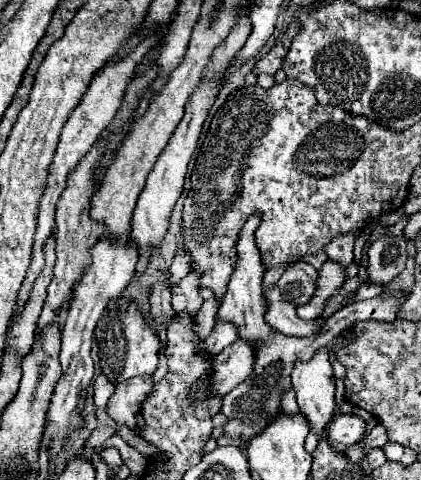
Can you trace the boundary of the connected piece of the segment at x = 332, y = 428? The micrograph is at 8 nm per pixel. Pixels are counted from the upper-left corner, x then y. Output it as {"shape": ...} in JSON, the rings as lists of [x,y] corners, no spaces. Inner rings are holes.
{"shape":[[[337,414],[329,424],[327,432],[329,432],[329,440],[337,440],[341,446],[351,446],[363,438],[365,420],[355,414],[353,416]]]}

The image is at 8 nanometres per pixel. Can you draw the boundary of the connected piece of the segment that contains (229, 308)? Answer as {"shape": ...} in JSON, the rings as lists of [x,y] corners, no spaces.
{"shape":[[[251,216],[251,220],[247,220],[247,224],[241,230],[241,236],[237,242],[239,260],[237,260],[235,272],[227,284],[227,294],[223,298],[223,304],[219,306],[219,318],[231,320],[231,324],[235,324],[235,328],[239,328],[239,338],[251,340],[251,344],[255,344],[255,368],[253,368],[251,376],[247,380],[243,380],[243,384],[233,388],[227,396],[223,396],[223,406],[221,406],[221,414],[227,418],[227,424],[223,426],[223,436],[237,438],[245,446],[251,442],[251,438],[255,438],[259,432],[263,432],[263,428],[267,428],[269,422],[273,422],[279,416],[281,396],[287,390],[291,390],[291,372],[293,372],[293,366],[297,360],[299,362],[311,360],[315,350],[323,348],[329,340],[337,338],[343,330],[347,330],[349,326],[353,326],[361,320],[393,322],[397,316],[397,310],[401,306],[393,298],[387,298],[387,300],[371,298],[371,300],[349,304],[349,306],[341,308],[341,312],[335,312],[333,316],[325,318],[323,330],[317,336],[291,338],[291,336],[275,332],[273,328],[269,328],[269,324],[265,320],[267,300],[265,300],[265,292],[261,286],[265,268],[263,268],[263,262],[259,258],[259,250],[255,246],[255,238],[253,238],[253,232],[257,226],[259,226],[259,216]]]}

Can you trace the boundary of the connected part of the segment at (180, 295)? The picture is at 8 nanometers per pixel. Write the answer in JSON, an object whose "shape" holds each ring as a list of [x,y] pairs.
{"shape":[[[187,274],[177,286],[171,288],[173,292],[173,308],[179,316],[197,316],[203,298],[199,296],[199,280],[195,274]]]}

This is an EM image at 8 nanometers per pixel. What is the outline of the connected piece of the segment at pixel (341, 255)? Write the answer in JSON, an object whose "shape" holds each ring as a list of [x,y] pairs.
{"shape":[[[355,234],[333,238],[333,244],[329,244],[325,248],[325,252],[337,264],[343,264],[347,268],[349,264],[353,264],[353,242],[355,242]]]}

